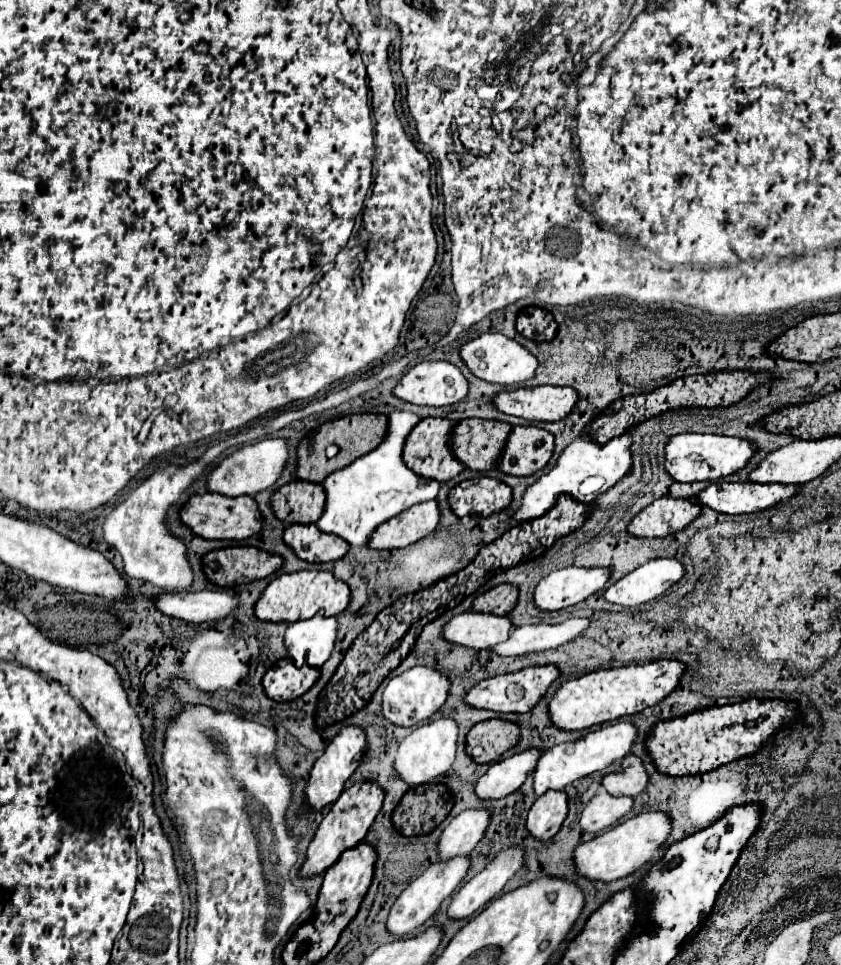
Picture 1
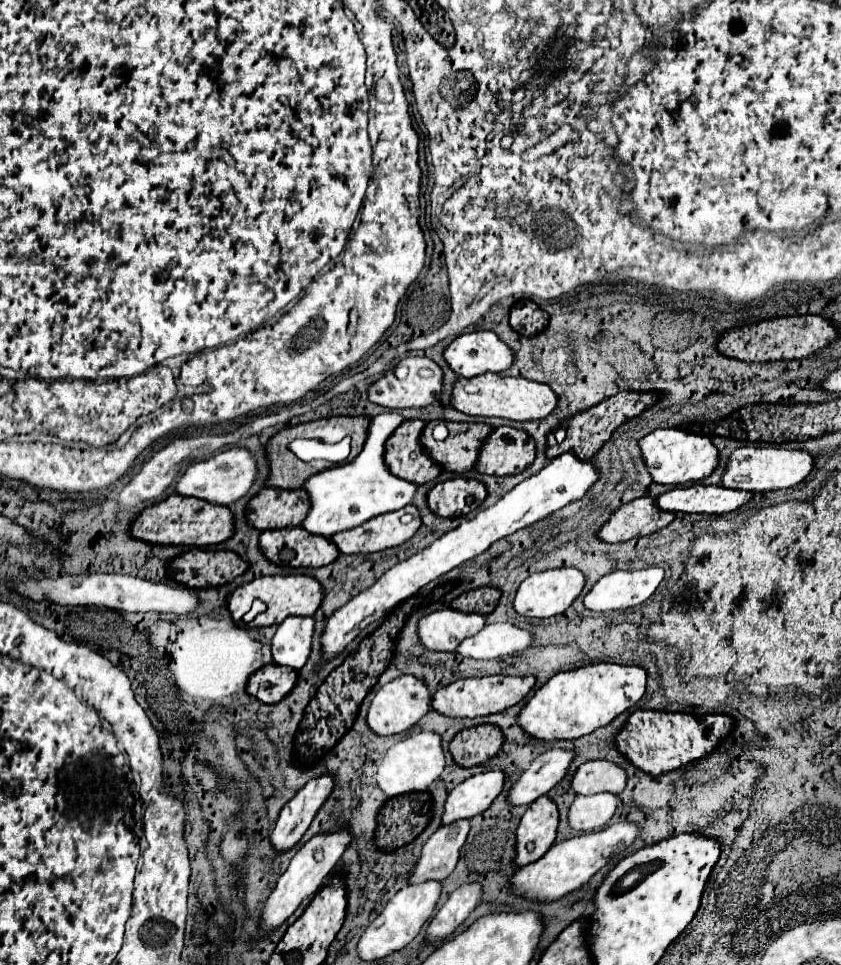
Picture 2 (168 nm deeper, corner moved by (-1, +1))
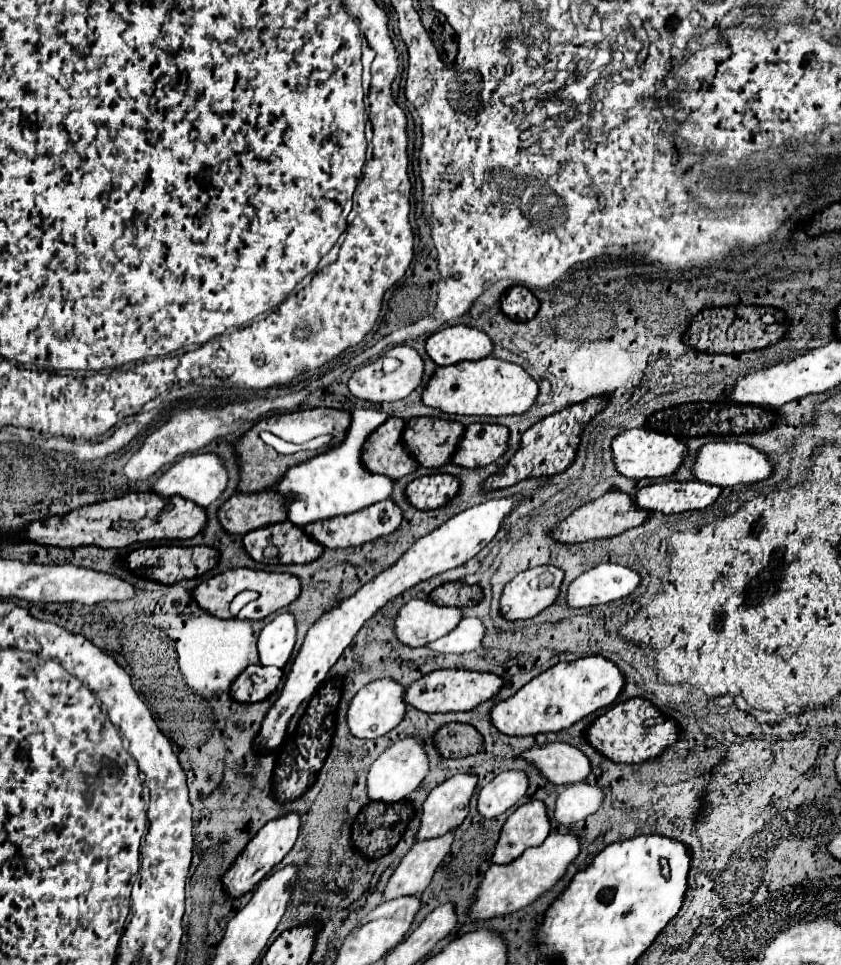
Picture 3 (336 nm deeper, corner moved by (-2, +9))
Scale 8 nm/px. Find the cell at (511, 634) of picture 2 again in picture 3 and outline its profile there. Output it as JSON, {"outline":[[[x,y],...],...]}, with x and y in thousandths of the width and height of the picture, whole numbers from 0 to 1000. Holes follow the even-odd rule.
{"outline":[[[549,639],[549,646],[545,646],[535,656],[530,656],[530,660],[514,664],[509,670],[518,677],[556,677],[573,670],[573,660],[576,660],[573,644]]]}

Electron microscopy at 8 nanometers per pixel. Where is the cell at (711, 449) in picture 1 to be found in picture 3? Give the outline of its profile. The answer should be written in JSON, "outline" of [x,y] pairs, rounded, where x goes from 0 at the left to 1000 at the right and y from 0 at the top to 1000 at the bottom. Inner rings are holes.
{"outline":[[[747,445],[732,451],[725,459],[725,465],[728,465],[732,488],[747,496],[766,496],[766,494],[782,496],[799,492],[809,484],[811,476],[816,474],[816,461],[809,455],[771,445]]]}

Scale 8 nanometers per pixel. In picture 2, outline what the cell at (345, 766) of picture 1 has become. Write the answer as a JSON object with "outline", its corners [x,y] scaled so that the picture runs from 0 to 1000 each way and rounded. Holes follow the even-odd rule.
{"outline":[[[384,801],[353,820],[353,824],[337,836],[327,853],[327,859],[322,861],[322,874],[327,880],[346,880],[360,867],[372,847],[382,838],[382,832],[394,826],[396,816],[396,801]]]}

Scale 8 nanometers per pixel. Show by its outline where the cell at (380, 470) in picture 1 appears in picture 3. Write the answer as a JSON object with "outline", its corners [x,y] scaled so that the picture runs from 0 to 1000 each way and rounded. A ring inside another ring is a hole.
{"outline":[[[421,424],[416,445],[411,447],[411,453],[404,461],[400,461],[400,463],[390,465],[388,469],[380,469],[357,482],[345,484],[345,488],[340,488],[335,492],[335,496],[326,503],[326,509],[331,509],[335,513],[345,542],[361,546],[378,538],[392,538],[400,534],[414,534],[414,532],[428,530],[438,523],[445,523],[445,521],[464,515],[466,496],[461,496],[457,492],[442,492],[428,480],[430,461],[433,461],[435,453],[459,434],[461,434],[461,430],[454,426]]]}

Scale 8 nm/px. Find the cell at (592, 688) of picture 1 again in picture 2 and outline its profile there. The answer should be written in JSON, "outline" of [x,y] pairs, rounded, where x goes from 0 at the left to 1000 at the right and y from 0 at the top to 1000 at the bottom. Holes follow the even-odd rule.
{"outline":[[[703,687],[703,689],[693,689],[688,693],[681,695],[672,695],[672,697],[662,697],[660,702],[655,702],[631,724],[629,728],[622,733],[620,741],[617,741],[617,751],[639,766],[686,766],[693,764],[698,760],[705,760],[712,753],[724,751],[734,741],[743,739],[746,735],[750,735],[753,731],[757,731],[762,726],[762,722],[769,716],[769,695],[765,691],[757,689],[731,689],[731,687]]]}

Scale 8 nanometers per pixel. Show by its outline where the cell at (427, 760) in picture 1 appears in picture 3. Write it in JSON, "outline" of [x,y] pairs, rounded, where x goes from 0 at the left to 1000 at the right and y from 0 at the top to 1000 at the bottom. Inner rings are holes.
{"outline":[[[478,766],[461,774],[440,795],[438,809],[435,809],[435,824],[442,830],[457,830],[457,832],[471,832],[480,826],[485,826],[507,805],[509,801],[509,784],[502,776],[499,766]]]}

